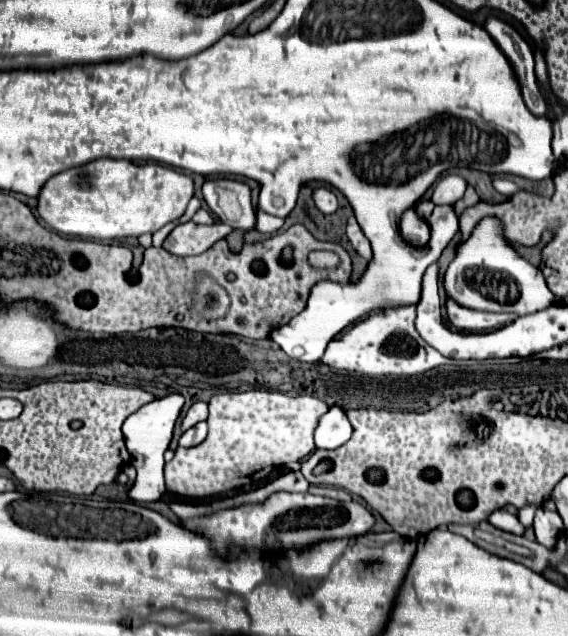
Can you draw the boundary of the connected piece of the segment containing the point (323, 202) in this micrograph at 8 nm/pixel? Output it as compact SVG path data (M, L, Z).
M319 187L313 191L313 201L315 201L315 207L325 215L331 215L337 211L337 197L333 191L325 187Z

